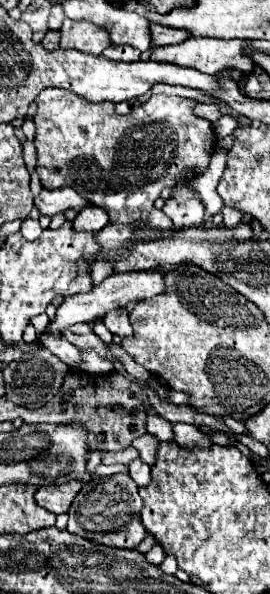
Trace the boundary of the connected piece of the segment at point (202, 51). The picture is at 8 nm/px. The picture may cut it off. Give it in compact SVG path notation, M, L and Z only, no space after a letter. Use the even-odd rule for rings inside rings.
M192 37L180 45L168 45L160 49L152 49L154 61L168 61L176 65L194 67L202 73L218 73L222 69L234 67L248 75L254 67L252 59L242 55L240 51L242 39L208 39L208 37Z

